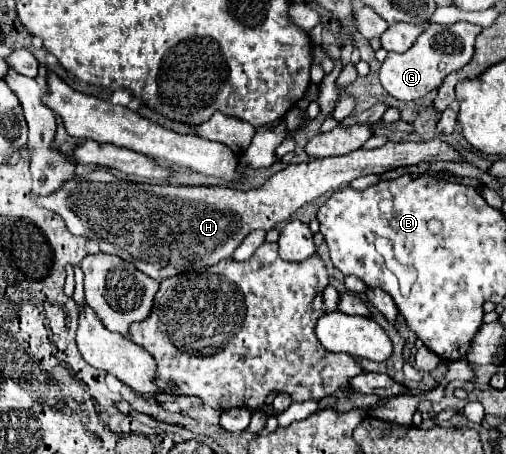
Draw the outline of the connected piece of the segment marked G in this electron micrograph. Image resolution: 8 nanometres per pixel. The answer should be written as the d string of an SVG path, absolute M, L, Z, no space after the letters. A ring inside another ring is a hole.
M455 22L451 26L441 26L441 24L431 24L423 34L417 36L413 46L403 52L389 52L379 78L383 88L397 100L409 102L423 98L427 92L437 90L443 82L443 78L455 70L461 70L465 64L469 64L473 56L473 44L475 36L481 32L481 26L469 24L469 22Z

